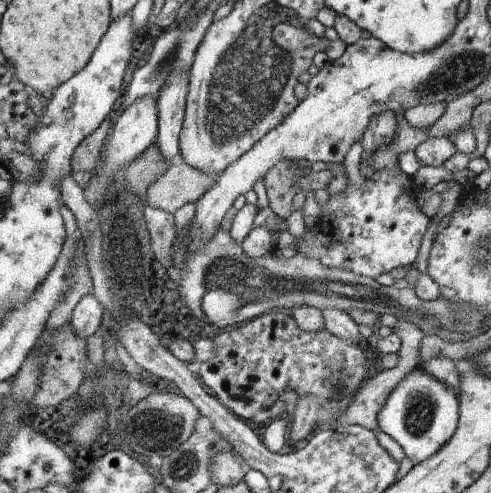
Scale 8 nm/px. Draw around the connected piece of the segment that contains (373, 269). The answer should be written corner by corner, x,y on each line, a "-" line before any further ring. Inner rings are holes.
397,165
393,170
388,168
374,170
373,175
362,185
353,185
348,182
345,192
336,195
329,194
326,204
319,206
321,215
313,227
305,228
301,236
295,237
294,242
298,240
300,242
296,250
310,259
317,259
322,270
349,269
371,279
393,268
399,268
399,266
403,268
407,264
413,264
420,247
421,237
425,234
430,220
418,207
415,188
411,188
412,184
409,182
411,182
411,176
402,173

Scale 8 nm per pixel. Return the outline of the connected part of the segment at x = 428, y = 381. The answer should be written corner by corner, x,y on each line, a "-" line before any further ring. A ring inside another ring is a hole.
417,364
403,378
398,380
386,394
378,410
377,426
388,434
403,450
404,455
417,464
431,457
456,430
459,420
459,397
451,385
425,372

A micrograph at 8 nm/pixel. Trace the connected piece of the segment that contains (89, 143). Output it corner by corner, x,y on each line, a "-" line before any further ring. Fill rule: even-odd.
107,120
92,135
89,135
78,147
72,158
74,172
93,172
97,168
103,146
108,142
114,122

